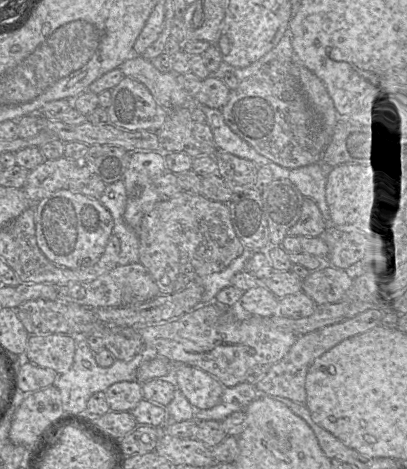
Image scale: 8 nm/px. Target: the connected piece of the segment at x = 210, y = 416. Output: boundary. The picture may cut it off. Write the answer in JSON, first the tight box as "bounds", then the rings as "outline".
{"bounds":[195,382,259,422],"outline":[[[247,382],[231,388],[224,388],[221,402],[212,409],[195,410],[195,419],[199,421],[222,422],[236,412],[244,412],[246,407],[259,396],[256,385]]]}

